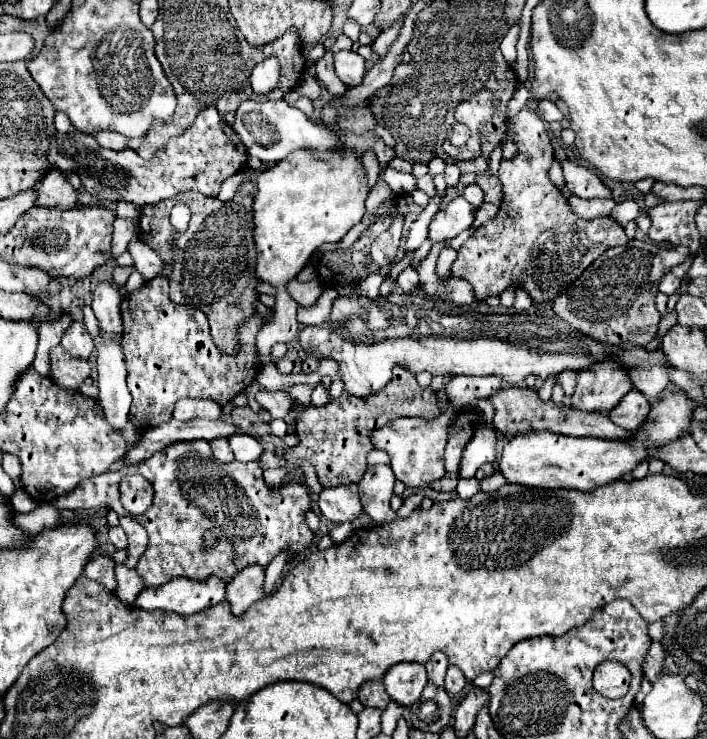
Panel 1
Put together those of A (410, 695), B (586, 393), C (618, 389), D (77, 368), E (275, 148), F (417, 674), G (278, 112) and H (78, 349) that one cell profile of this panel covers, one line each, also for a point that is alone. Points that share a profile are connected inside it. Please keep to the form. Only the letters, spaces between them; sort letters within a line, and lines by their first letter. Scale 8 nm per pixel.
A F
B C
D
E G
H

